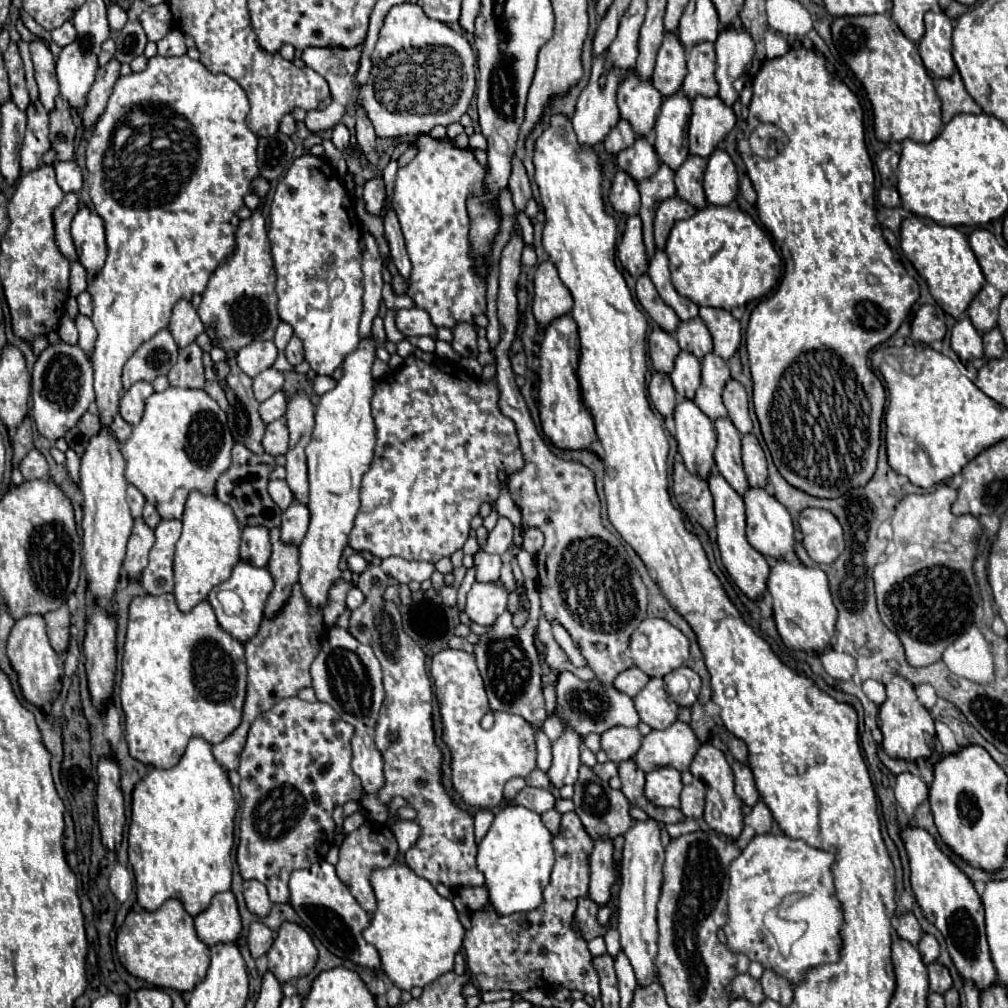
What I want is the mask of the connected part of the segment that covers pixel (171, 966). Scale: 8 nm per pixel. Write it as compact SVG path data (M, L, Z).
M167 900L159 910L131 910L117 934L115 944L123 968L155 988L191 992L207 974L209 948L197 938L193 918L179 900Z

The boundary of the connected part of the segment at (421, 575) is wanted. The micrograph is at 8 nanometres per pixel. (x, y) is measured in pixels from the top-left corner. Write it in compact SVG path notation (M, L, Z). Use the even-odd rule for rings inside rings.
M397 556L385 558L381 562L381 568L387 576L395 578L401 584L409 584L411 580L423 582L423 580L431 578L431 574L435 570L435 566L431 562L415 562L415 560L405 560L405 558L397 558Z

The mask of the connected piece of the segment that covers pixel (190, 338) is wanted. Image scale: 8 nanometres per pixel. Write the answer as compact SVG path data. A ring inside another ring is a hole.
M179 300L173 308L173 316L169 322L169 332L175 338L175 344L179 348L189 346L191 342L195 342L195 338L205 330L205 326L201 324L195 308L191 306L189 300Z

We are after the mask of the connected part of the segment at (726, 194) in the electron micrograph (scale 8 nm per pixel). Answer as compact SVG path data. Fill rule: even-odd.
M715 150L709 156L703 188L707 202L713 206L727 206L737 196L739 190L737 170L727 152Z

